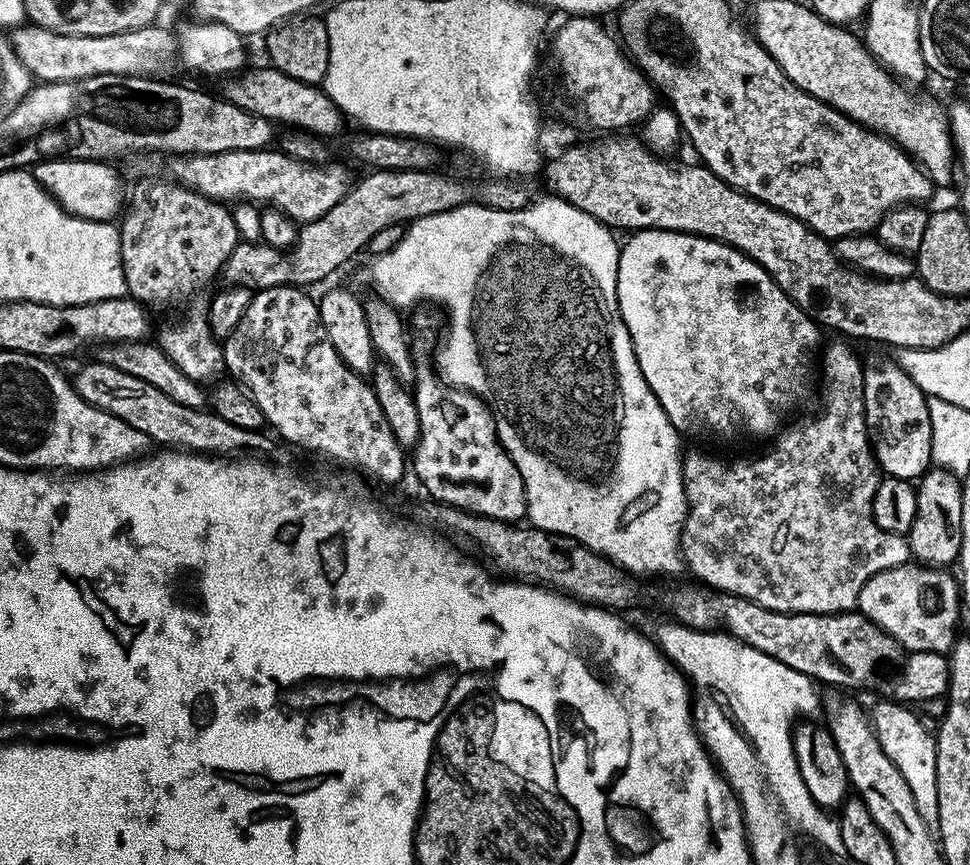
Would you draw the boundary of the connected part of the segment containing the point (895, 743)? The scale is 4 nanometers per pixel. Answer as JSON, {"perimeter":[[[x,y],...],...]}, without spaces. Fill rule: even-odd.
{"perimeter":[[[891,698],[871,709],[870,719],[876,730],[876,737],[886,750],[890,762],[898,766],[902,778],[906,778],[906,786],[910,786],[910,794],[914,794],[914,806],[918,806],[918,814],[922,814],[922,822],[933,830],[939,829],[938,822],[938,774],[936,773],[936,738],[933,733],[922,726],[920,716],[912,713],[911,707]]]}

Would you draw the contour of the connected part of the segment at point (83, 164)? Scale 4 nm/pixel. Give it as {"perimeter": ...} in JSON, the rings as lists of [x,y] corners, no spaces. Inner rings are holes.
{"perimeter":[[[49,158],[37,161],[33,165],[32,173],[38,183],[73,216],[111,221],[114,218],[112,216],[121,211],[124,204],[122,198],[124,196],[125,199],[126,196],[121,178],[111,168],[105,161]]]}

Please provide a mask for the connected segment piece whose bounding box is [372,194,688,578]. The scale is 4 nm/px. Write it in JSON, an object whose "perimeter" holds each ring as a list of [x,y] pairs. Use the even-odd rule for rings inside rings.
{"perimeter":[[[555,194],[547,195],[533,204],[531,201],[517,212],[485,208],[483,204],[473,202],[459,204],[457,208],[448,208],[445,212],[420,216],[411,221],[405,227],[402,240],[388,253],[377,255],[372,260],[375,295],[386,303],[393,304],[398,310],[412,310],[421,302],[427,302],[429,305],[441,304],[448,311],[448,337],[436,356],[435,367],[443,383],[472,392],[492,409],[492,414],[496,417],[496,433],[500,445],[506,450],[506,454],[510,454],[514,466],[518,466],[518,474],[522,474],[528,503],[527,519],[531,527],[569,536],[571,540],[585,544],[599,556],[613,560],[625,572],[633,573],[637,577],[672,576],[679,568],[685,567],[680,535],[684,532],[684,523],[688,517],[688,495],[684,489],[684,461],[682,451],[680,452],[682,436],[662,410],[646,378],[642,378],[632,339],[622,322],[616,297],[621,245],[618,240],[616,244],[615,238],[612,237],[615,236],[613,229],[607,224]]]}

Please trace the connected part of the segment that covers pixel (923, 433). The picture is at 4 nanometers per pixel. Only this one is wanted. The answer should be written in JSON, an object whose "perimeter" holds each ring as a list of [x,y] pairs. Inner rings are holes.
{"perimeter":[[[899,363],[880,364],[877,368],[869,367],[864,373],[864,417],[868,427],[868,442],[872,445],[872,454],[880,465],[884,476],[893,476],[903,480],[919,481],[920,477],[933,467],[931,456],[930,410],[927,408],[928,397],[923,390],[904,373]]]}

